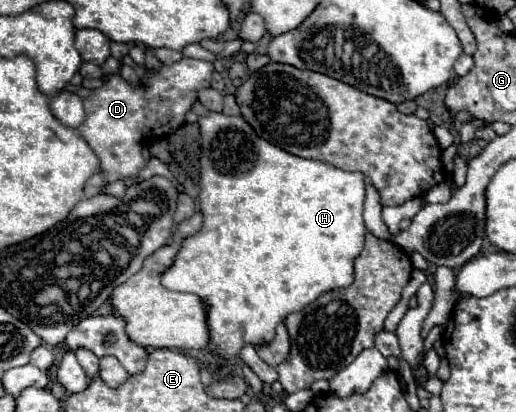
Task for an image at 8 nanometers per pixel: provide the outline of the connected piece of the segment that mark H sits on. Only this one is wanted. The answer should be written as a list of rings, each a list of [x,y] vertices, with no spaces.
[[[210,112],[204,118],[198,118],[200,134],[202,134],[202,158],[200,158],[200,208],[202,208],[202,230],[182,242],[182,248],[172,264],[162,276],[162,286],[168,290],[178,292],[192,292],[196,296],[202,296],[208,304],[208,324],[210,324],[210,342],[218,356],[222,356],[224,364],[220,368],[220,374],[226,376],[232,372],[232,366],[240,354],[240,348],[244,344],[268,344],[274,338],[274,328],[278,322],[282,322],[288,314],[300,312],[304,306],[312,304],[320,294],[346,288],[354,282],[354,260],[360,256],[364,248],[364,198],[366,198],[366,186],[364,186],[364,174],[360,172],[344,172],[332,164],[320,162],[320,160],[306,160],[296,158],[294,154],[288,154],[286,150],[280,150],[278,146],[272,146],[270,142],[264,142],[248,122],[244,122],[242,116],[226,116],[220,112]]]

